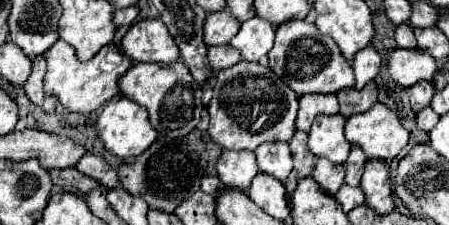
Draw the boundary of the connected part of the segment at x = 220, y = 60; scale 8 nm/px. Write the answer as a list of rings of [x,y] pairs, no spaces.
[[[220,45],[220,47],[208,47],[208,65],[214,73],[220,69],[228,69],[240,61],[240,53],[232,49],[230,45]]]

